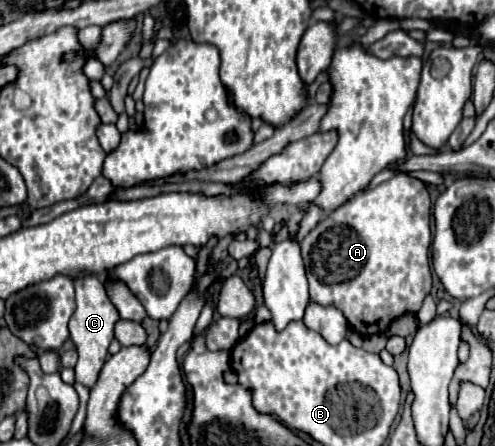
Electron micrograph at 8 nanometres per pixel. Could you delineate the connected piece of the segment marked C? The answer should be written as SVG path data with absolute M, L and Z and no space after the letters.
M93 274L75 278L75 300L77 300L77 308L69 320L71 342L79 354L79 360L75 364L75 376L77 382L91 388L95 386L97 376L107 360L107 348L115 338L115 324L119 322L119 312L115 310L113 302L107 298L103 282Z

